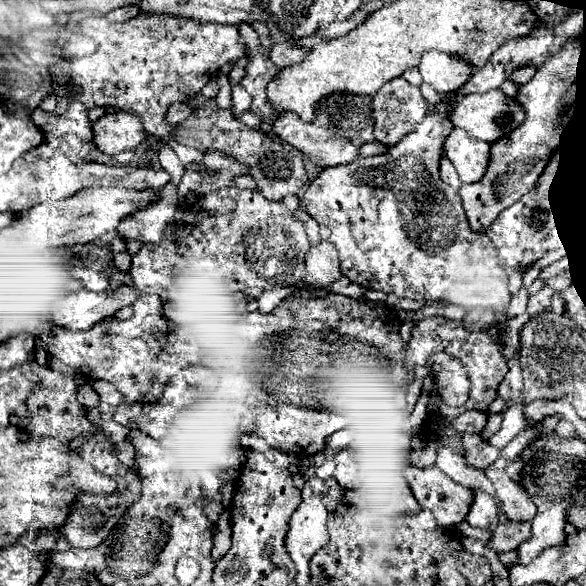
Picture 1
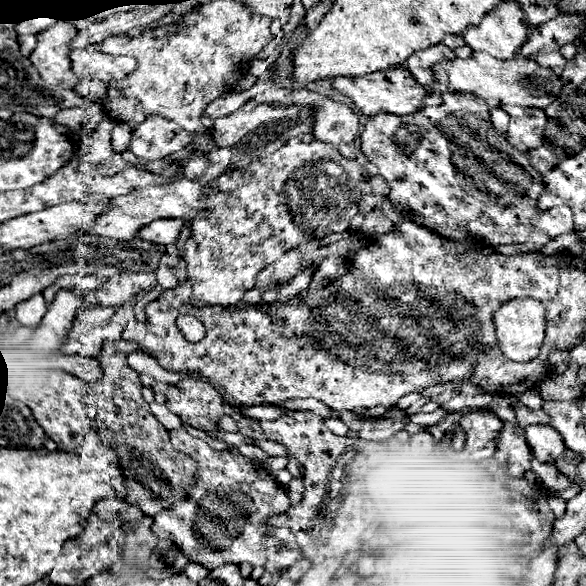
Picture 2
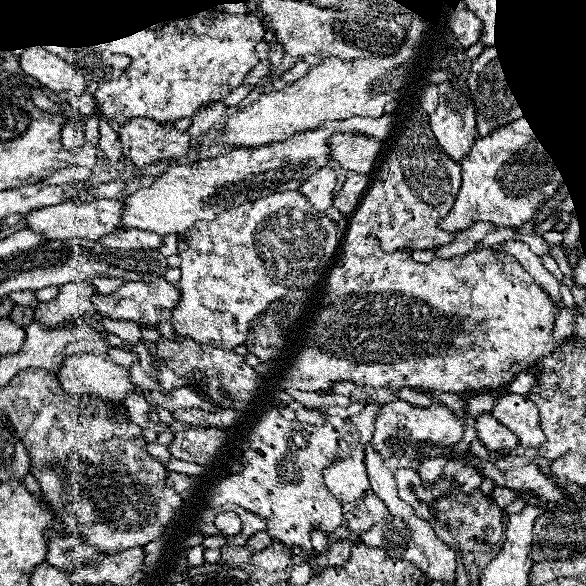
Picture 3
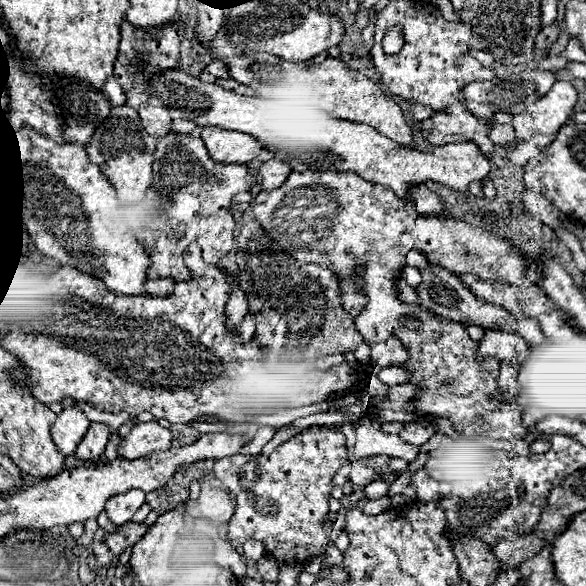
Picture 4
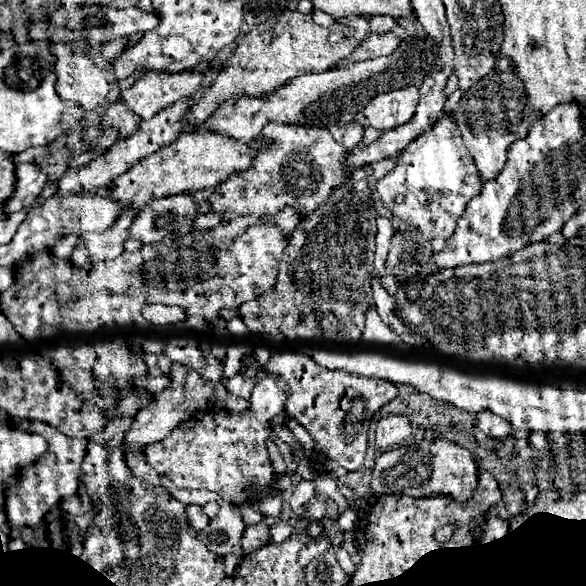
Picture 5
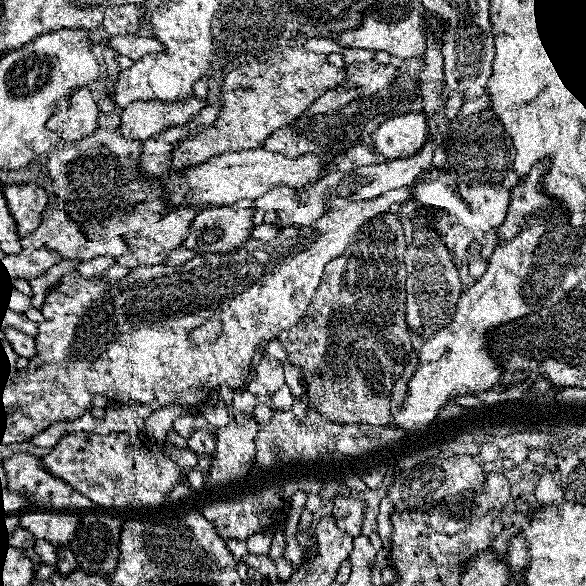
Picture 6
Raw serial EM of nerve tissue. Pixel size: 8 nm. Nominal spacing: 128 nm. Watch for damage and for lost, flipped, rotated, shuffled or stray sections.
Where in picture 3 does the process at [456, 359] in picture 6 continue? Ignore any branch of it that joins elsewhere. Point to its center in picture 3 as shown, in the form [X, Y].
[504, 177]

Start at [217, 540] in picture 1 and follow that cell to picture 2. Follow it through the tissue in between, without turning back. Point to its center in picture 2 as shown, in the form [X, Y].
[296, 487]

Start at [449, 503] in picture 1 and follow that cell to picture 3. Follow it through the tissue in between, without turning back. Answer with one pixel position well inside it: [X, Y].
[465, 476]

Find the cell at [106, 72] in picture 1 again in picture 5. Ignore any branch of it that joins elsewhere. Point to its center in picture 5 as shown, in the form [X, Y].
[195, 23]

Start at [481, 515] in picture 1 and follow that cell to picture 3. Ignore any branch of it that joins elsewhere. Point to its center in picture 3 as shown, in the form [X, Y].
[497, 437]

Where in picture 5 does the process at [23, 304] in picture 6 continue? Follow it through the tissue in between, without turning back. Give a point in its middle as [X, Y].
[57, 216]

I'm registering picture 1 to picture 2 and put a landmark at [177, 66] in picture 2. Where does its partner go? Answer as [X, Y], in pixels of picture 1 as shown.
[147, 58]

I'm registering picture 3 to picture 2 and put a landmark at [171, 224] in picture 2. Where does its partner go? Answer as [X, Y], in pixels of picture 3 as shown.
[162, 235]

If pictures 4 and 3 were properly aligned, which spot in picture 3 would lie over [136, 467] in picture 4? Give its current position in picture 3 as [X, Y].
[439, 447]

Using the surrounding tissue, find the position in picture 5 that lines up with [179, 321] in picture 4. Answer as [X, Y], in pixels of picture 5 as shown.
[429, 279]

